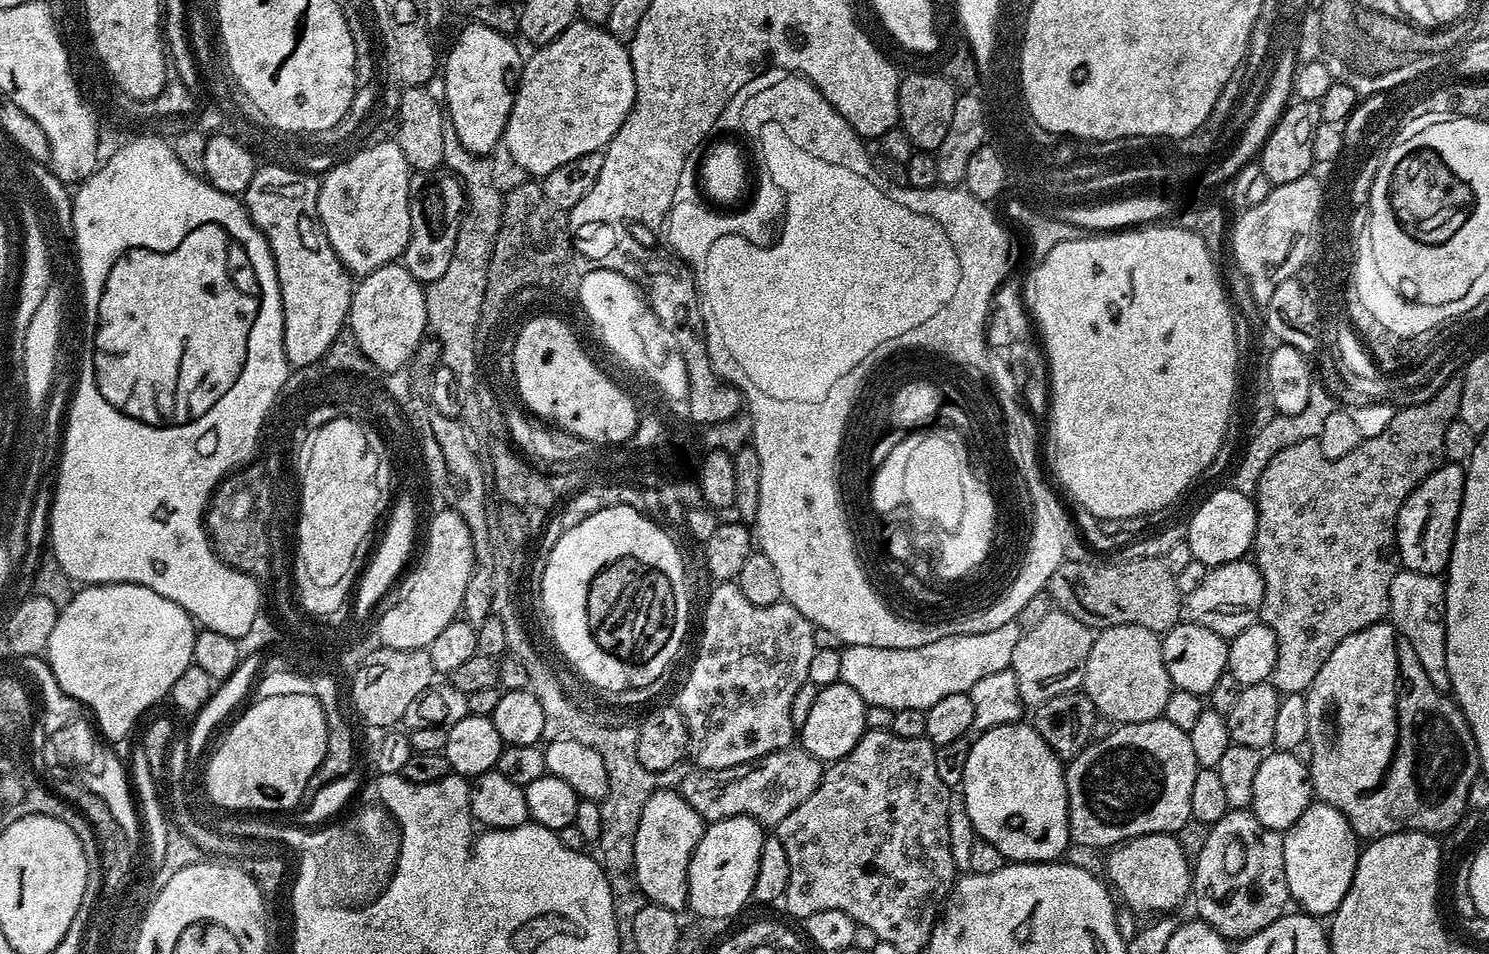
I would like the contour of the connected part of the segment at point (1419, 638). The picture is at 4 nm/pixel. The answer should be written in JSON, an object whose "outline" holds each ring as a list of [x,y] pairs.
{"outline":[[[1397,571],[1394,582],[1390,582],[1388,607],[1391,623],[1414,646],[1426,678],[1438,691],[1447,693],[1451,689],[1450,674],[1446,670],[1446,626],[1444,625],[1444,585],[1440,576],[1427,576],[1421,572]]]}

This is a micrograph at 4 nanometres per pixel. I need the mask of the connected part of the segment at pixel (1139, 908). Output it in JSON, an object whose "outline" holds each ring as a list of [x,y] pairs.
{"outline":[[[1159,832],[1135,836],[1132,840],[1116,845],[1107,856],[1107,883],[1114,889],[1115,895],[1119,899],[1121,896],[1124,899],[1121,901],[1137,913],[1168,914],[1174,910],[1171,908],[1189,899],[1192,887],[1190,857],[1182,854],[1182,846],[1178,846],[1175,835]]]}

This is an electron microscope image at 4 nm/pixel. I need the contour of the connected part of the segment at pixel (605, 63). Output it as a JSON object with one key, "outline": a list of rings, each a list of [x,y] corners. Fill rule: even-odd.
{"outline":[[[573,22],[561,36],[537,47],[534,55],[523,61],[519,74],[520,83],[512,97],[512,109],[504,127],[502,148],[532,178],[546,177],[566,162],[607,148],[628,117],[628,111],[632,109],[634,85],[628,48],[603,27],[594,24]]]}

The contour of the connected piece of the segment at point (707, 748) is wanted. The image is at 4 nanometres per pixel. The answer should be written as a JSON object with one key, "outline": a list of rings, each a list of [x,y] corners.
{"outline":[[[720,582],[704,608],[704,633],[696,661],[680,688],[678,707],[688,727],[688,756],[697,769],[722,770],[762,758],[794,740],[790,706],[794,694],[809,683],[810,658],[816,653],[814,625],[793,604],[758,606],[746,598],[736,582]]]}

